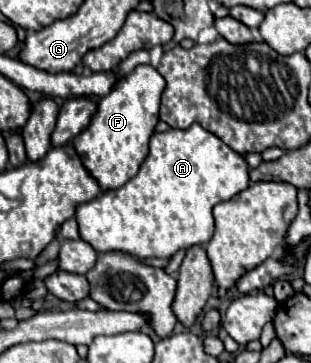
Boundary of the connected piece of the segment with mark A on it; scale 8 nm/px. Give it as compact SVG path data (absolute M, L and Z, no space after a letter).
M192 124L188 130L166 130L150 138L150 154L140 166L140 172L116 190L102 192L88 204L78 206L76 220L80 226L80 238L88 242L96 252L124 252L134 258L170 258L178 250L208 244L214 232L212 208L218 202L232 200L248 188L250 166L244 156L232 152L218 136L212 136L200 124Z

